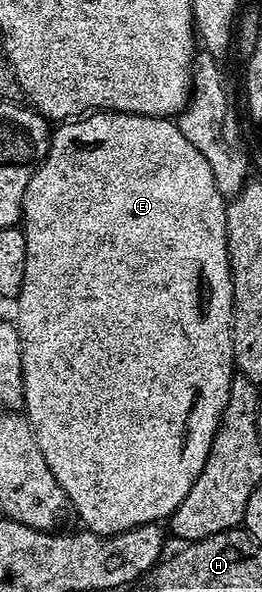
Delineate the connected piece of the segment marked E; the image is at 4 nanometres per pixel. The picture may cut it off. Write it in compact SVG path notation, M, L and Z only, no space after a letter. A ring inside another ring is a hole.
M95 111L85 114L77 119L61 122L51 132L50 149L46 152L46 158L38 164L38 170L32 175L32 179L26 188L26 194L22 200L22 219L20 228L26 235L28 243L28 259L24 263L24 287L16 298L18 305L18 317L16 324L20 331L20 343L22 344L22 366L24 367L24 416L30 422L30 429L38 444L38 449L44 455L44 463L52 471L56 483L64 491L69 508L78 512L78 517L83 521L85 528L91 533L98 533L101 537L110 537L114 533L123 533L129 529L135 529L141 525L152 525L165 522L180 507L184 495L192 491L192 483L200 475L204 463L208 459L208 451L212 447L212 439L218 430L218 424L222 422L222 412L228 403L228 387L236 375L234 368L234 340L230 334L230 324L234 318L234 296L232 295L232 275L230 274L230 256L228 255L228 243L226 242L226 206L227 198L216 187L216 179L212 179L212 167L208 167L208 159L184 139L177 124L165 117L145 117L135 113L111 113L109 111Z

